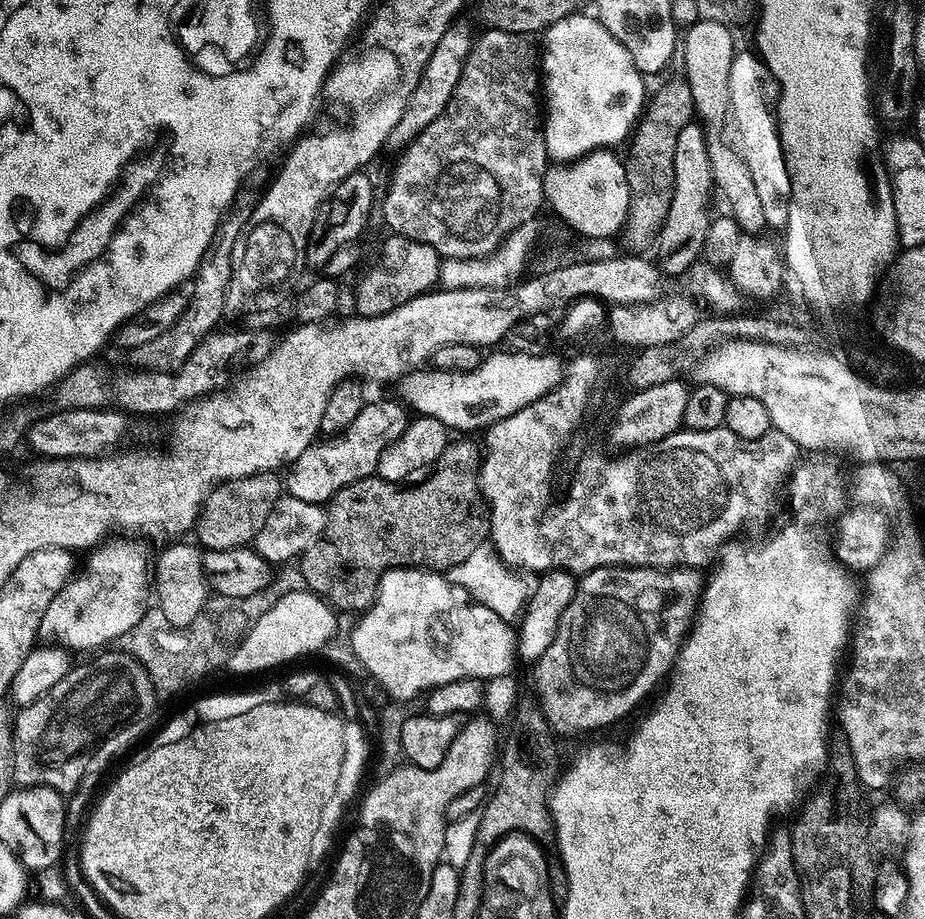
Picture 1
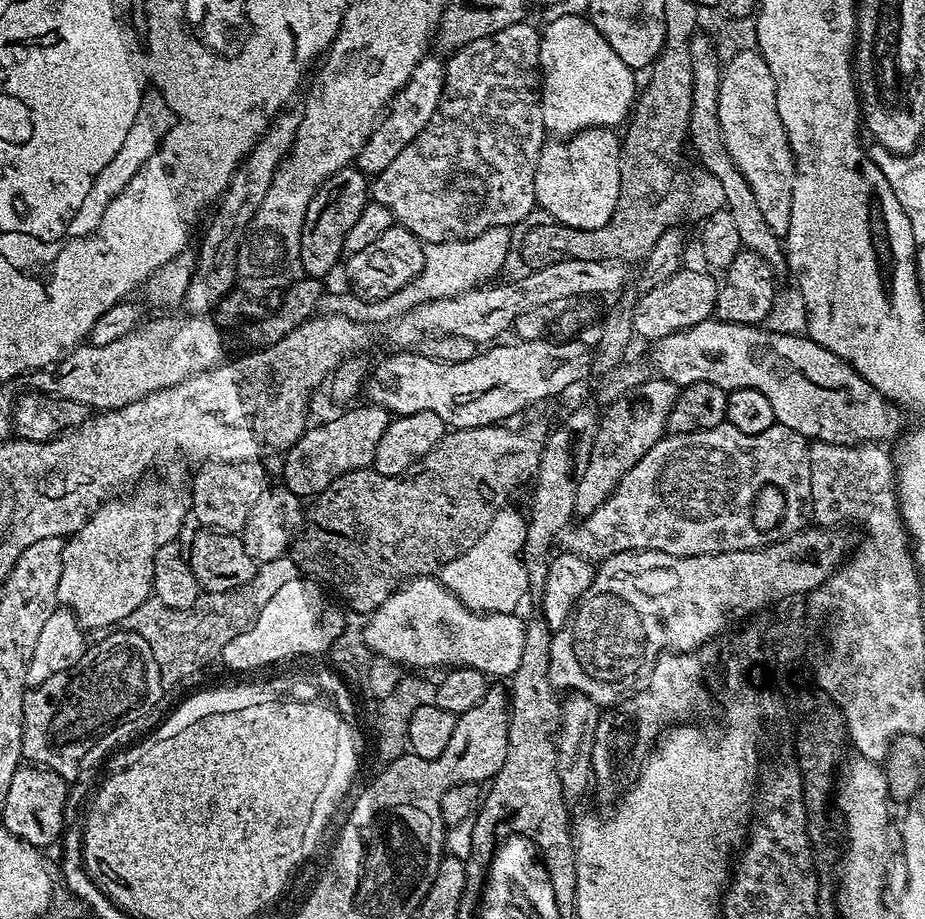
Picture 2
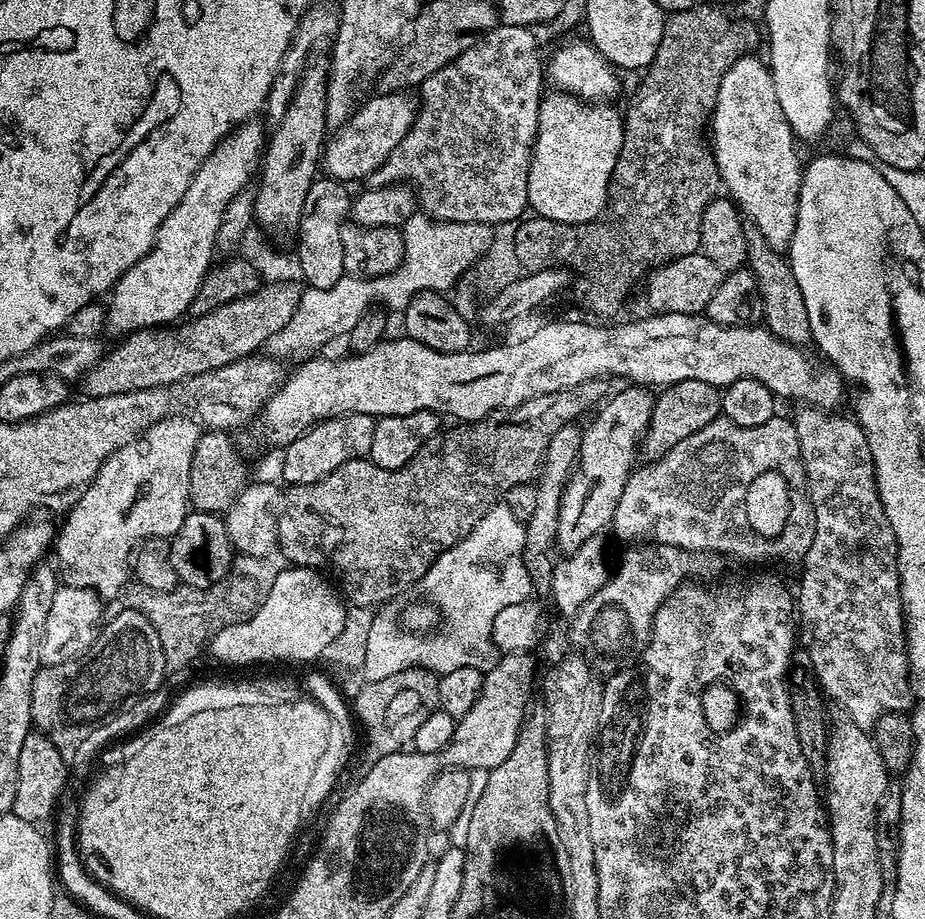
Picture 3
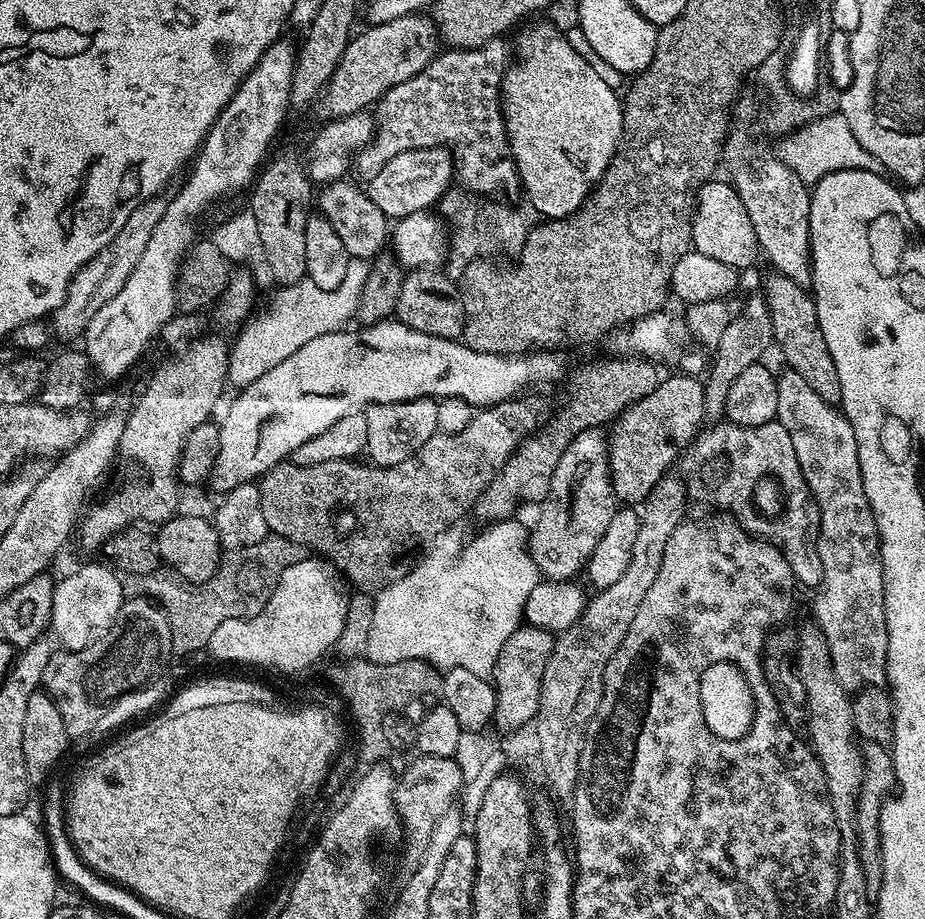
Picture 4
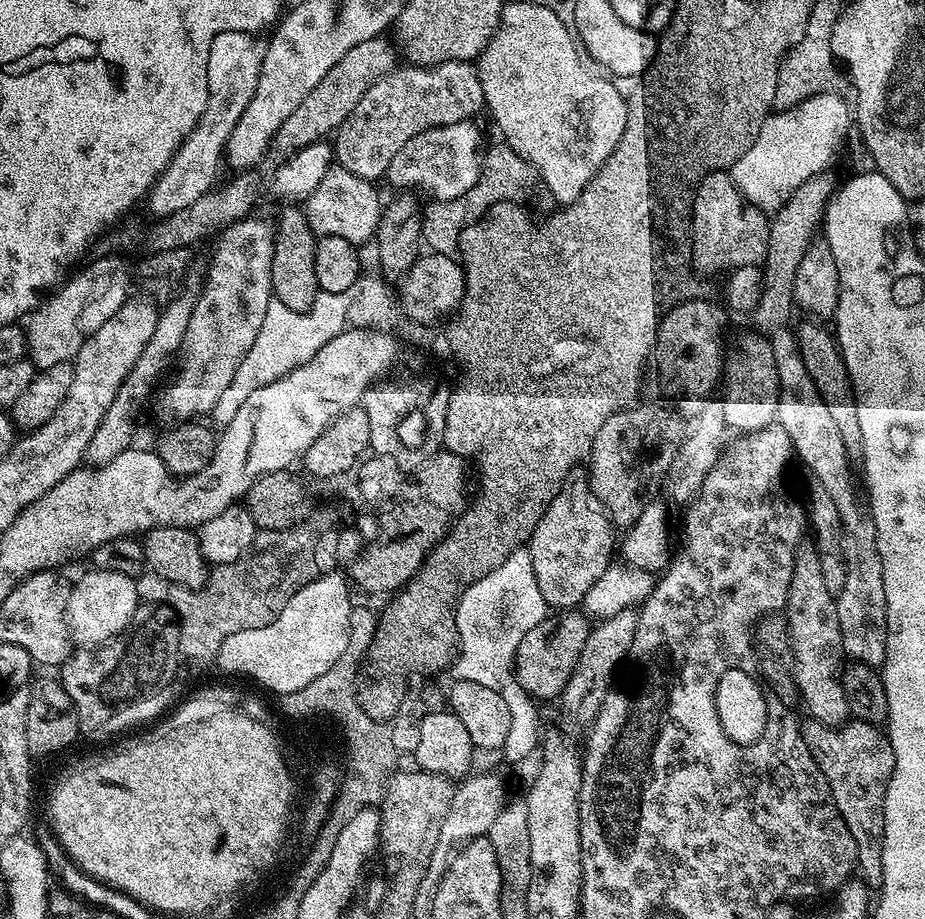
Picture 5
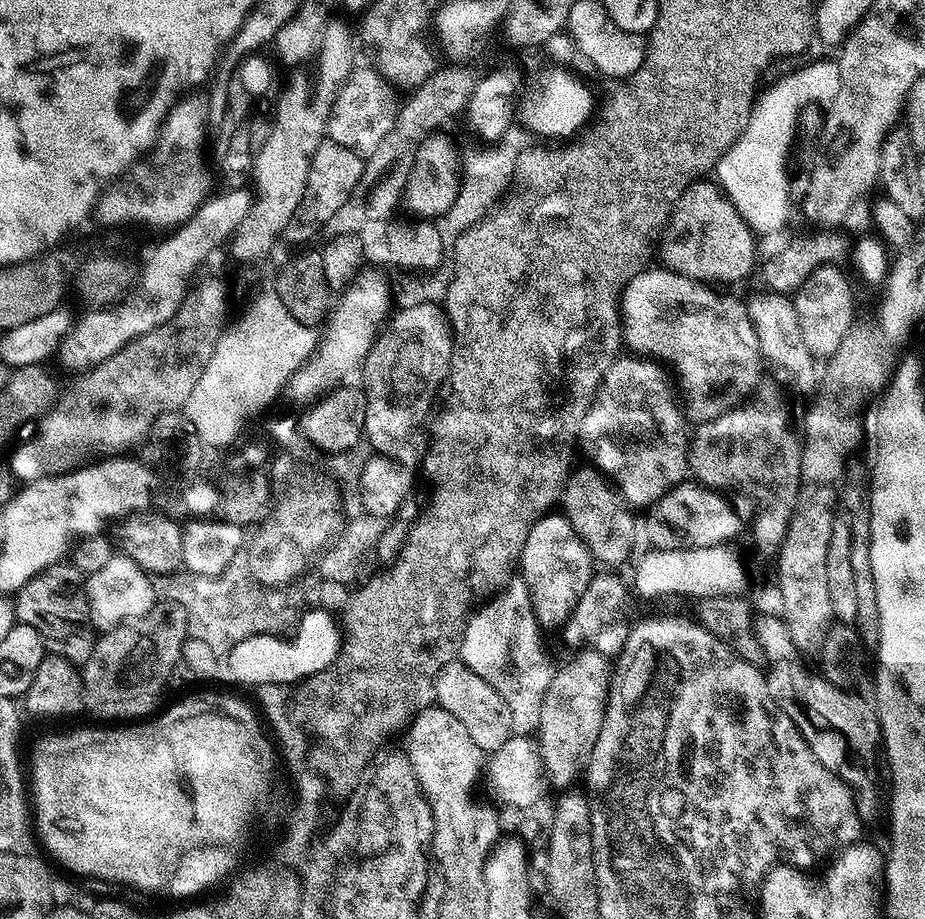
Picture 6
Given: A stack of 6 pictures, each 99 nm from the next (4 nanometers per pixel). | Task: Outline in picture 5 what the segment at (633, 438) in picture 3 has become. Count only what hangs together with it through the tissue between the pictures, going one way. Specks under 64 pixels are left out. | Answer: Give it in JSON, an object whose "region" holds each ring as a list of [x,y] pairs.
{"region":[[[580,466],[572,468],[550,506],[546,506],[538,526],[532,531],[532,539],[527,541],[538,590],[542,590],[542,598],[553,609],[575,609],[613,559],[614,528],[609,513],[604,513],[600,503],[601,497],[592,493],[587,471]]]}

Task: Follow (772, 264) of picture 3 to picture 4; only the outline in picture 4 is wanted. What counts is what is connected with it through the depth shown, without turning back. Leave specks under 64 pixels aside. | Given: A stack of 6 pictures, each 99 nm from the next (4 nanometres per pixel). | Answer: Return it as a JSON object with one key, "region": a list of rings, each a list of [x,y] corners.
{"region":[[[772,270],[764,280],[762,295],[768,304],[770,320],[773,322],[772,339],[775,347],[780,347],[780,352],[788,363],[787,367],[797,372],[810,385],[810,390],[814,390],[814,394],[822,398],[824,404],[839,405],[842,386],[838,382],[838,369],[834,366],[834,358],[830,358],[826,338],[822,338],[816,302],[809,289],[794,282],[783,272]]]}

